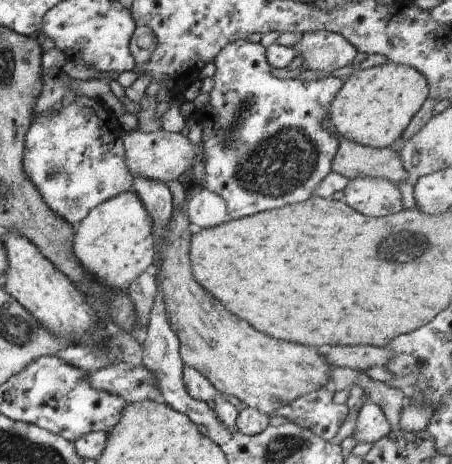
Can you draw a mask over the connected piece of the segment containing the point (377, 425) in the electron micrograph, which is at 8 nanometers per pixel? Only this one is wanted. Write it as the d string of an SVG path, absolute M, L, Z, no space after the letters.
M370 399L360 410L355 431L349 438L355 439L357 446L359 444L375 444L384 436L389 436L391 431L393 428L389 424L384 410L374 399Z

